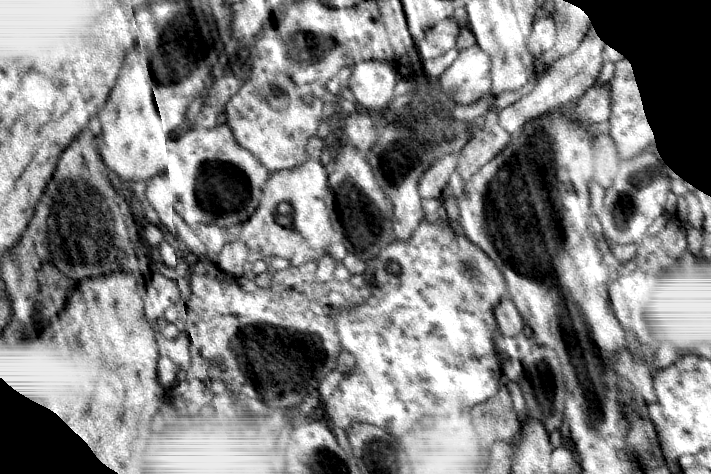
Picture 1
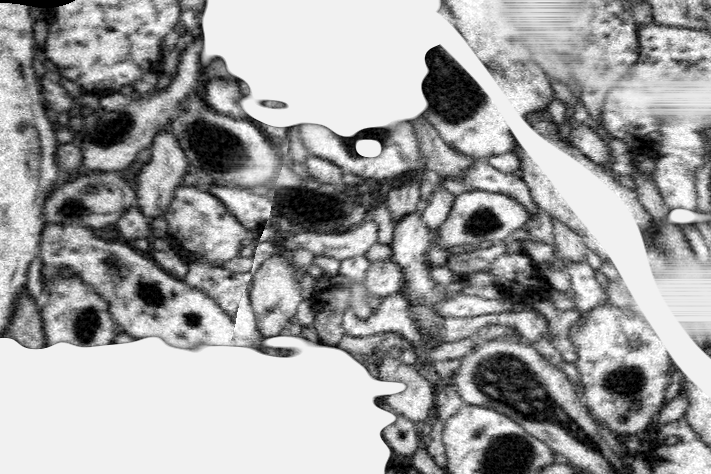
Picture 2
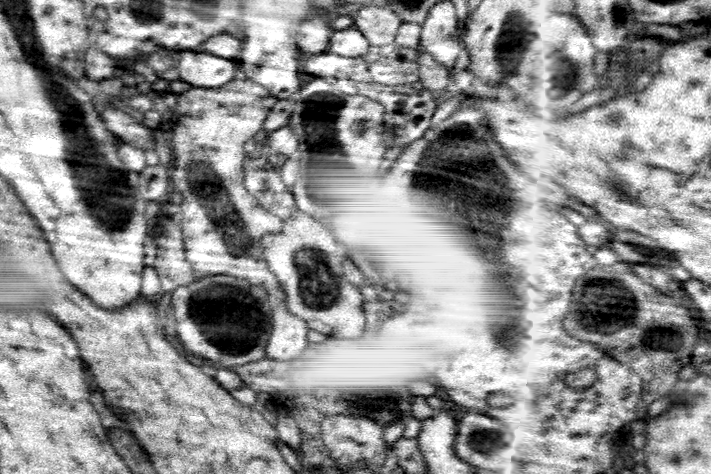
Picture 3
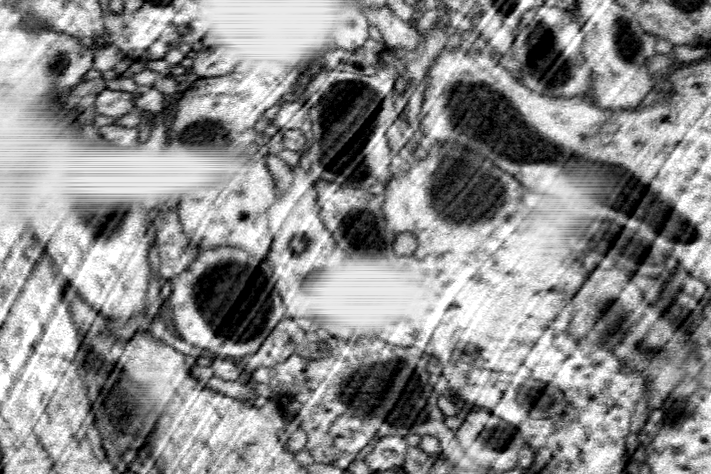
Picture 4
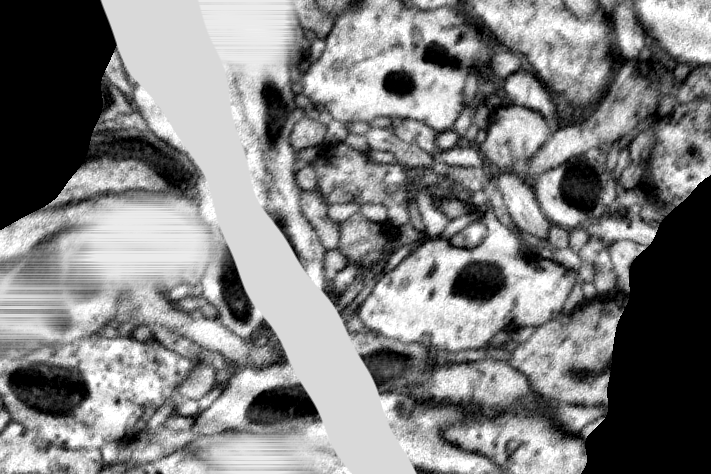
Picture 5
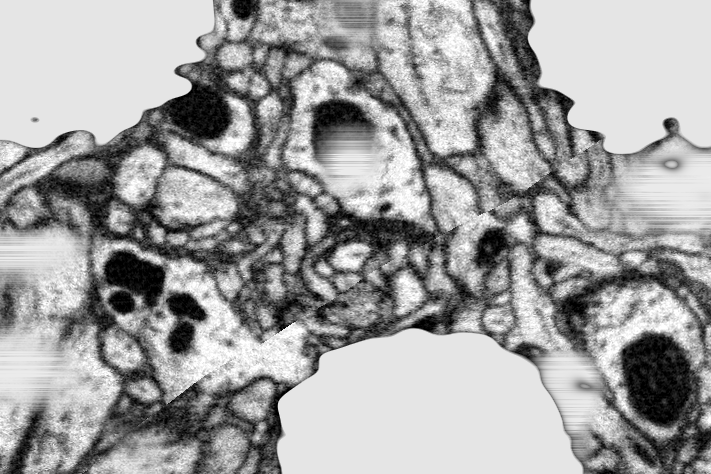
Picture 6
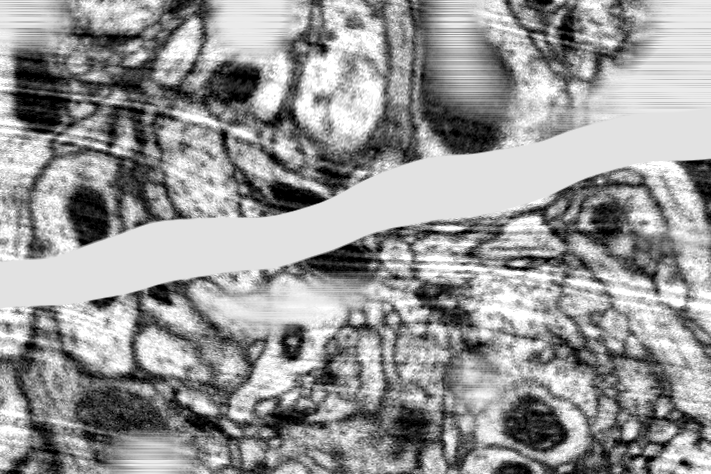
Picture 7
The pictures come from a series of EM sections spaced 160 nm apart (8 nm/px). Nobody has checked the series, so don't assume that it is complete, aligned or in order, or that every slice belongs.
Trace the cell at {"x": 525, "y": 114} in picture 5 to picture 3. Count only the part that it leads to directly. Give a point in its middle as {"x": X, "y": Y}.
{"x": 222, "y": 230}

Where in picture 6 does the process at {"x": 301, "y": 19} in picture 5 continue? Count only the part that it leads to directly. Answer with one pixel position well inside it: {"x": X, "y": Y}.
{"x": 252, "y": 404}

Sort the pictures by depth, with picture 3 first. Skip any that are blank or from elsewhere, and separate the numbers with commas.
3, 4, 1, 7, 2, 6, 5

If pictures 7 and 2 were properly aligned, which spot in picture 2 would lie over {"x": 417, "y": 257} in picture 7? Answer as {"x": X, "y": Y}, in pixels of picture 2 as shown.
{"x": 425, "y": 213}

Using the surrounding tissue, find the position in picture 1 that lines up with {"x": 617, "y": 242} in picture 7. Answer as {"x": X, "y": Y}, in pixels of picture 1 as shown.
{"x": 548, "y": 382}

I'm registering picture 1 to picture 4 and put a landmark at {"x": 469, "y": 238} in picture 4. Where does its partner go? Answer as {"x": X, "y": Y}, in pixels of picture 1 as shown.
{"x": 447, "y": 306}

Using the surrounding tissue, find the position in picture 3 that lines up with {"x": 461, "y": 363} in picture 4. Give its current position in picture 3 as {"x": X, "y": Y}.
{"x": 462, "y": 374}

